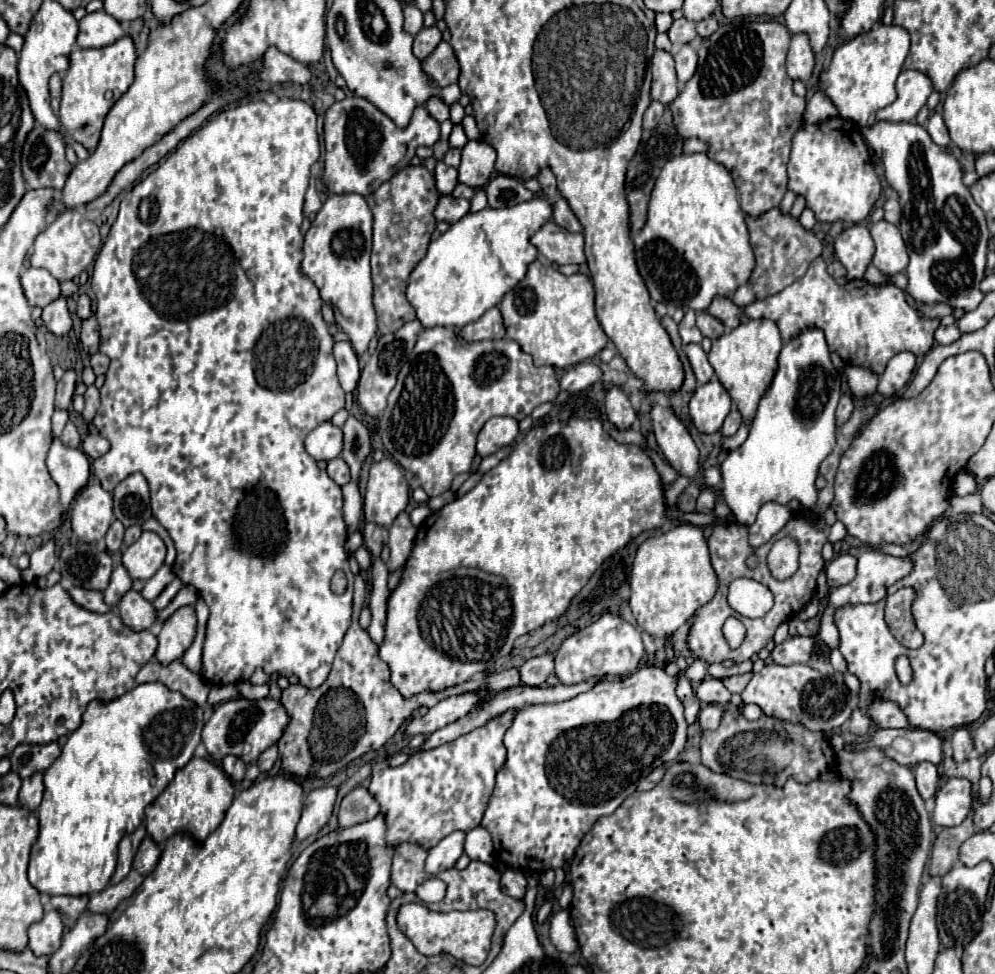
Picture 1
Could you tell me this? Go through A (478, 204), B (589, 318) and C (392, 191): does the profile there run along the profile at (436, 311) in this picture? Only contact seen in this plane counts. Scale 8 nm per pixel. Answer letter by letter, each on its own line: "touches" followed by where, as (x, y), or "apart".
A: touches (479, 210)
B: touches (518, 282)
C: touches (408, 278)

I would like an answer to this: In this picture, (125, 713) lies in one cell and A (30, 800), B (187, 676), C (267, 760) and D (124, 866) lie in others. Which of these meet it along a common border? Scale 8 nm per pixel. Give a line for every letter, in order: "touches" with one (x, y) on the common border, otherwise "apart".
A: touches (43, 791)
B: touches (172, 690)
C: apart
D: touches (117, 851)

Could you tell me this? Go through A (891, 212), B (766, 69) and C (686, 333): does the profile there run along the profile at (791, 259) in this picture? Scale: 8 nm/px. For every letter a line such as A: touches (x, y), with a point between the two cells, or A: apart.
A: apart
B: touches (762, 214)
C: apart

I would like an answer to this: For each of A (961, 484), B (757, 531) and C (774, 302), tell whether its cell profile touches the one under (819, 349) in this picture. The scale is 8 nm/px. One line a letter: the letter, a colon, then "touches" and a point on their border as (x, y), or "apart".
A: apart
B: touches (761, 507)
C: touches (817, 328)

